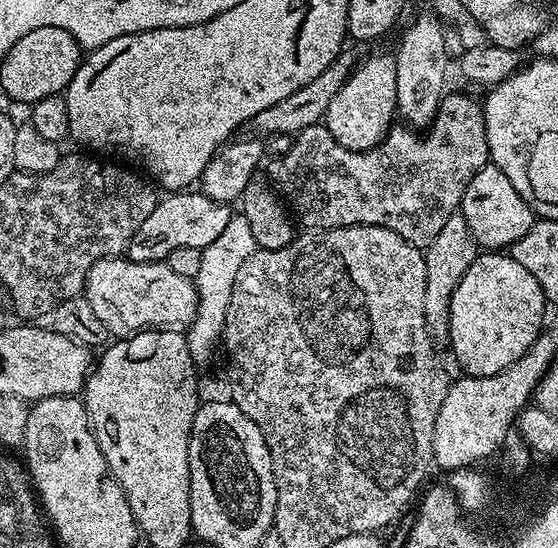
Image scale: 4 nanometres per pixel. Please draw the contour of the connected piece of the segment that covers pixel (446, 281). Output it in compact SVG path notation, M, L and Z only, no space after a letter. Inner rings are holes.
M457 211L450 216L445 226L437 233L437 238L425 249L425 322L431 331L431 339L436 342L448 339L451 327L449 326L449 310L453 290L461 282L465 270L473 266L475 257L480 255L481 249L476 244L473 234L469 234L469 226L465 222L463 213Z

